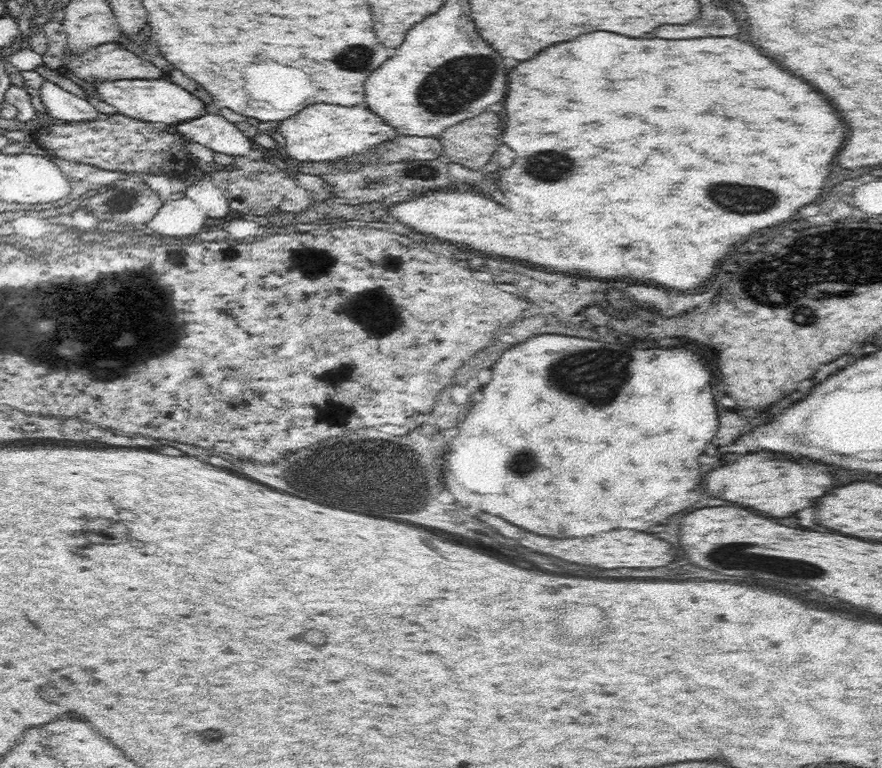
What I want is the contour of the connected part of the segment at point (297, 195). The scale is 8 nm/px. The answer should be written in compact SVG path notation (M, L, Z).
M263 154L236 156L234 159L235 162L231 165L233 170L214 170L208 177L226 195L232 216L300 213L319 200L316 193L296 184L294 176L270 163Z

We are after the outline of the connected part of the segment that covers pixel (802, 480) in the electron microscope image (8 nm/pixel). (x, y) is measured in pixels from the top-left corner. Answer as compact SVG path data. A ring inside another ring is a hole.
M746 454L734 458L734 464L716 468L710 474L706 474L704 482L708 494L720 494L724 500L756 508L760 512L766 512L768 516L784 518L802 508L814 506L816 498L820 498L832 484L832 476L828 472L822 472L816 464L778 460L766 454Z

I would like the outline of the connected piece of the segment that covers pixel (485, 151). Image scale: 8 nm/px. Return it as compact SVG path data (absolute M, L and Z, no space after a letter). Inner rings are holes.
M486 110L474 118L448 126L437 138L442 143L443 154L452 163L460 163L477 171L482 180L484 172L481 169L497 151L498 142L502 142L498 138L502 136L498 128L500 118L493 111Z

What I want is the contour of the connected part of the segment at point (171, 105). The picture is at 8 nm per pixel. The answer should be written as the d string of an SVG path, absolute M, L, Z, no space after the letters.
M167 77L96 81L93 85L99 99L114 106L118 113L138 120L145 120L145 122L164 123L173 128L182 122L206 114L206 104L202 104L201 100L192 96L190 91L170 82Z

